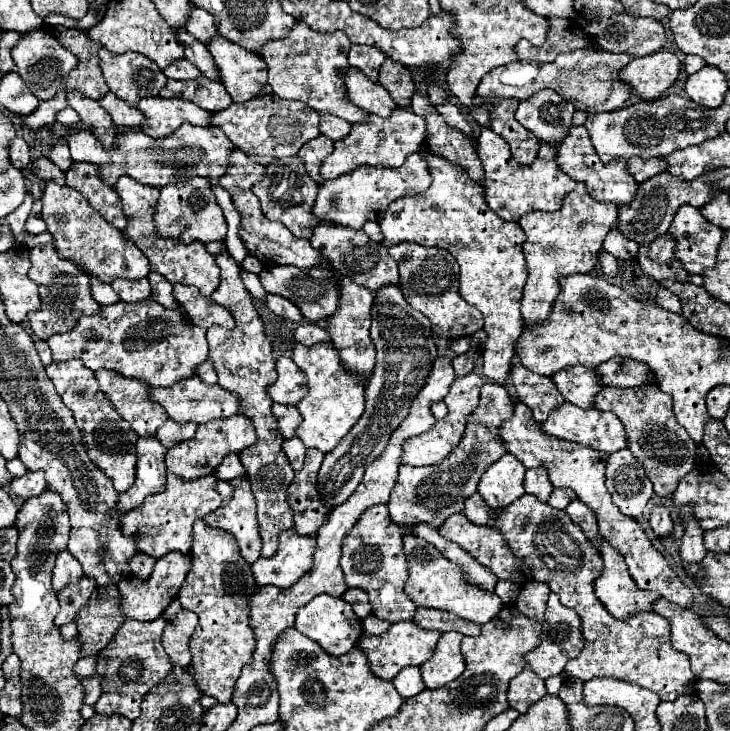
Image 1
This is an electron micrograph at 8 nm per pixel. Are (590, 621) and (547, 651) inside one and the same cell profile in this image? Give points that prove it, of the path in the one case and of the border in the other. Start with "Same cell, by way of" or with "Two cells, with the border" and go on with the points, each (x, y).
Two cells, with the border (566, 605), (576, 609), (577, 615), (581, 618), (581, 633), (583, 633), (584, 647), (578, 657), (571, 659), (567, 663), (565, 671)

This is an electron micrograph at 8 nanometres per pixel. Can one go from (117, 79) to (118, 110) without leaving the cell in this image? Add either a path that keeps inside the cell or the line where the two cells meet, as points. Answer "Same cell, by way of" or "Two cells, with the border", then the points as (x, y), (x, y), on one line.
Two cells, with the border (109, 91), (113, 92), (119, 99), (122, 99), (125, 103), (131, 105), (131, 107), (137, 107)

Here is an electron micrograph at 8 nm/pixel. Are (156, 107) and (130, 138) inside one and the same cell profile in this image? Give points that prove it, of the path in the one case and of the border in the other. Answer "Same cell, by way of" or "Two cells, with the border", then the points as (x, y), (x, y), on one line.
Two cells, with the border (141, 128), (141, 131), (149, 135), (149, 137), (163, 138), (168, 137), (182, 124), (201, 127), (210, 126)

